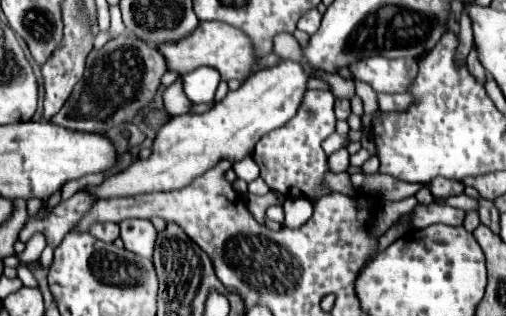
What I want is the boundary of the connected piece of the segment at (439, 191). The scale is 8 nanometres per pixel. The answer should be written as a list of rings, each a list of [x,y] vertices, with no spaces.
[[[434,177],[430,183],[428,183],[428,187],[430,187],[430,193],[434,195],[434,197],[450,197],[450,195],[460,195],[460,193],[464,193],[464,185],[458,181],[450,181],[450,179],[446,179],[446,177]]]

